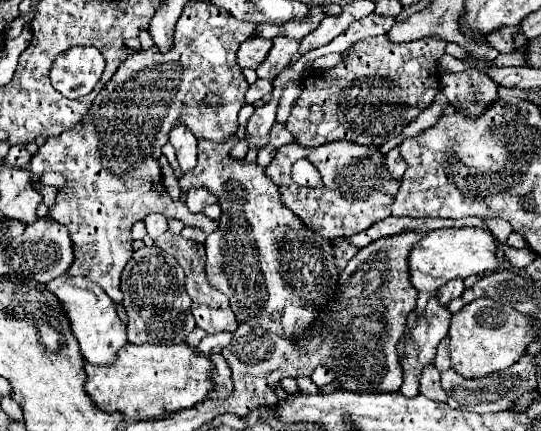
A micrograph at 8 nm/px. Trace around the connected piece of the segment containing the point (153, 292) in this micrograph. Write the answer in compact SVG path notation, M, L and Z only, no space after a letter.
M143 246L133 252L121 276L121 292L125 296L123 306L129 316L127 340L131 344L183 344L187 334L195 328L193 314L189 310L191 298L185 292L185 272L179 262L159 250L157 246Z

